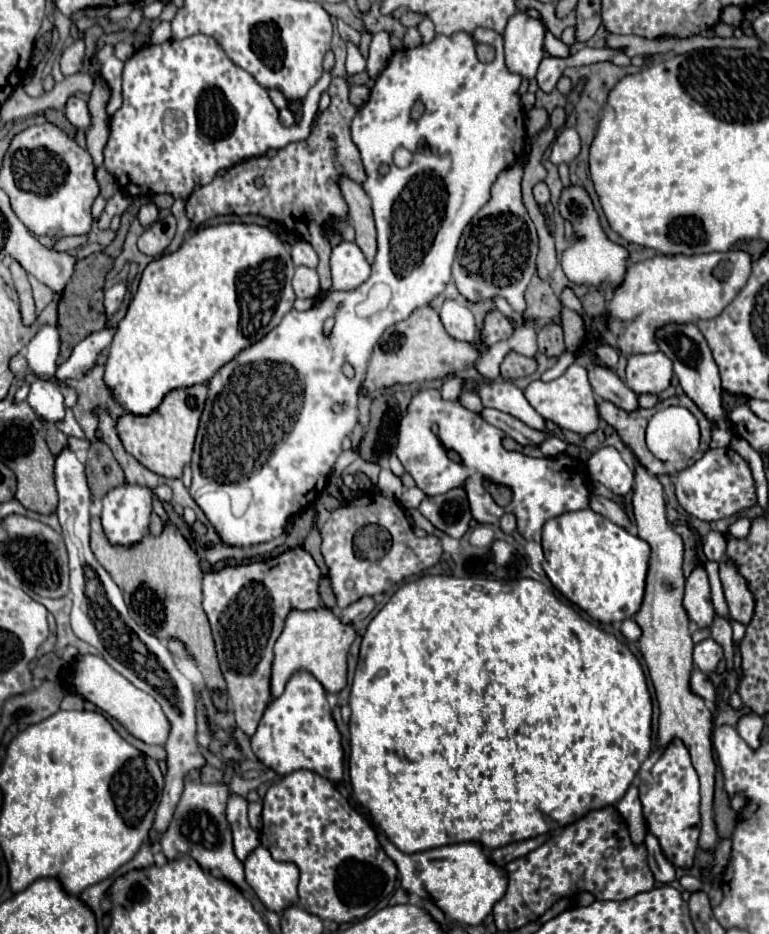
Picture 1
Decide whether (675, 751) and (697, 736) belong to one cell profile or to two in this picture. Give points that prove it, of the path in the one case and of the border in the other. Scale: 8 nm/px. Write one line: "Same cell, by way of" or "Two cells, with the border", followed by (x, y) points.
Two cells, with the border (663, 748), (674, 738), (681, 738), (689, 748), (692, 764), (698, 773), (700, 781), (701, 827)

